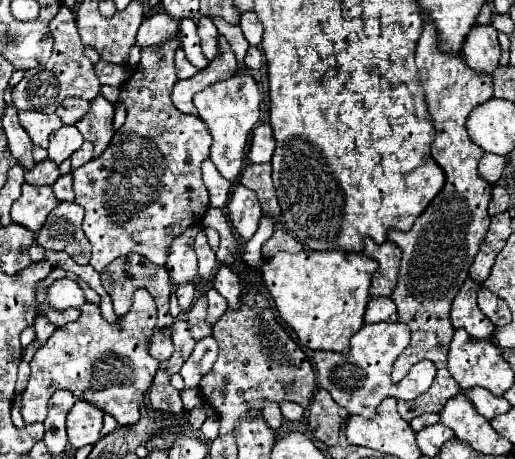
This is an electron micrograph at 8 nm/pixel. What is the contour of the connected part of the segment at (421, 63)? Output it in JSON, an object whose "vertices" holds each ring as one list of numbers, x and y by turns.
{"vertices":[[430,18,424,22,424,30,416,46,416,66,422,78,428,112,438,132,432,142,432,156,444,170,446,184,414,222,410,232,390,230,388,234,388,240,396,242,396,246,402,250,398,286,390,298,398,306,398,320,406,322,412,330,408,348,392,366,391,379,394,383,399,382,418,360,424,358,432,360,438,368,436,378,426,394,412,402,400,402,400,416,406,422,424,412,440,414,446,400,460,392,456,380,446,368,448,346,454,334,450,322,450,304,468,278,468,268,486,236,490,224,488,202,492,196,492,184,486,182,476,170,484,150,474,144,466,132,466,118,472,108,492,98,492,76,470,70,460,54,444,54,438,46,438,28]]}

